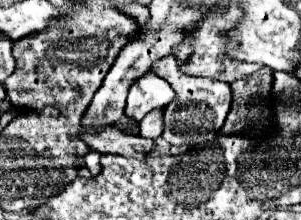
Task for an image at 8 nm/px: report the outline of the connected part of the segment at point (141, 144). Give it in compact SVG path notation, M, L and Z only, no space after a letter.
M109 128L109 132L101 132L101 136L89 136L89 148L101 154L119 154L125 158L133 158L135 154L149 154L155 148L155 142L141 136L123 134L117 128Z

